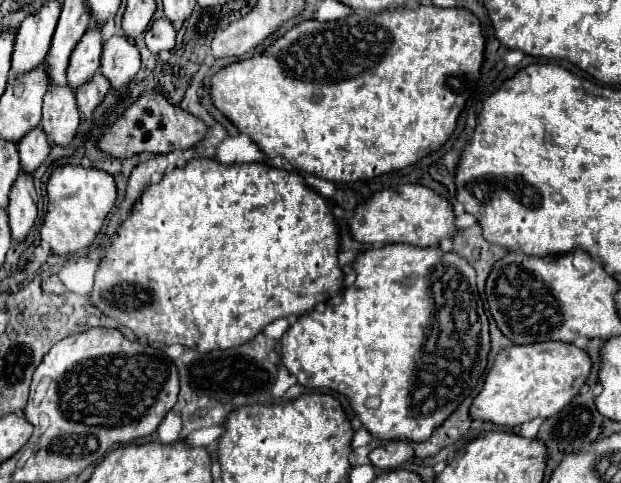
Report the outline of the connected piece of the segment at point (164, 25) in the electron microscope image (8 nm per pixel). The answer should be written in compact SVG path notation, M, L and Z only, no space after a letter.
M166 18L154 20L146 32L146 46L152 54L158 54L162 50L172 50L174 40L176 40L176 30L172 28L172 22Z

